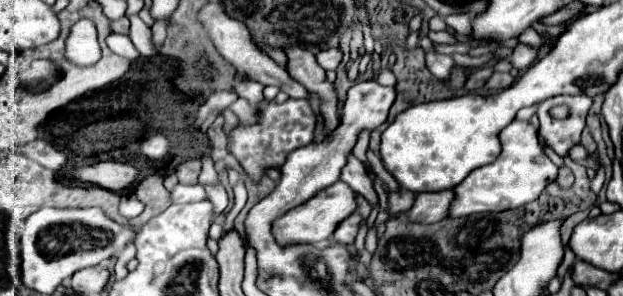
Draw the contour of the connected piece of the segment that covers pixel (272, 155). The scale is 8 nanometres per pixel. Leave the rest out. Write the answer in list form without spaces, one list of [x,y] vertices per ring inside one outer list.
[[[264,99],[260,105],[256,105],[256,109],[260,115],[258,121],[254,125],[242,125],[240,119],[236,117],[236,113],[230,107],[226,107],[222,111],[222,115],[224,115],[222,129],[228,139],[228,145],[226,145],[228,153],[238,159],[244,173],[254,183],[260,183],[260,179],[266,175],[268,169],[280,169],[284,165],[286,155],[292,149],[312,143],[314,127],[316,127],[316,113],[312,111],[312,107],[306,101],[296,101],[296,99],[286,99],[284,103]]]

